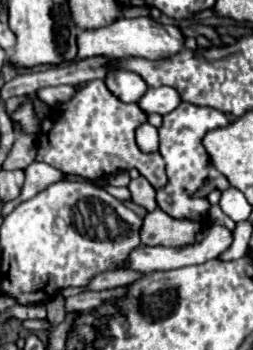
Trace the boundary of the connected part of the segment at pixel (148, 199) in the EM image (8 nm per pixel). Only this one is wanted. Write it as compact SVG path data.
M138 177L138 179L132 179L130 185L130 195L132 195L132 203L140 205L142 209L146 211L154 211L156 209L156 201L154 201L154 187L144 179L144 177Z

